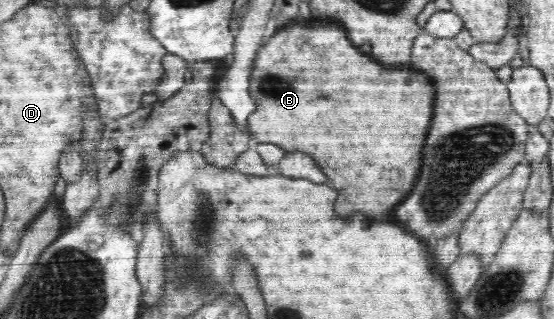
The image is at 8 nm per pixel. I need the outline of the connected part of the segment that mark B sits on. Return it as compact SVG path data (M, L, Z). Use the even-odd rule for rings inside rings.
M304 22L288 25L288 28L280 29L278 34L273 34L268 44L256 53L249 86L256 110L247 118L246 129L251 135L252 143L270 142L277 144L287 153L310 154L324 170L324 174L330 174L328 178L340 192L338 200L346 198L346 202L350 202L352 194L354 204L336 206L336 214L348 218L348 214L354 214L360 204L362 212L366 212L368 216L374 206L376 220L382 220L390 210L394 210L394 206L400 204L400 200L408 196L410 188L418 178L422 164L422 146L432 120L434 84L428 82L428 74L424 76L410 68L388 70L380 66L378 62L358 52L352 42L348 42L346 32L347 30L340 26Z

